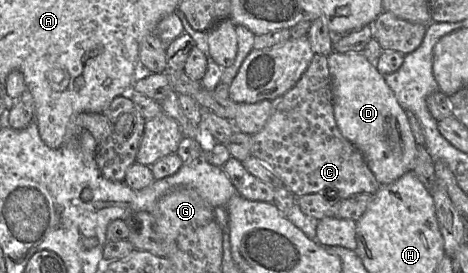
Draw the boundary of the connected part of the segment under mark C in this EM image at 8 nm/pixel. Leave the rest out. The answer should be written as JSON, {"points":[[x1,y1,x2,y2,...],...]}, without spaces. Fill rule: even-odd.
{"points":[[314,54,299,81,283,95,272,100,272,112,263,129,251,135,251,155,257,157,280,177,296,197,321,193,330,201,340,201,357,193,374,194,380,187,363,155,337,128,333,114,333,92,328,56]]}

